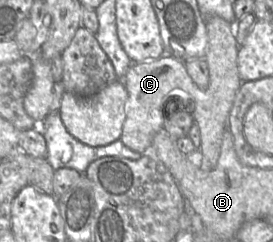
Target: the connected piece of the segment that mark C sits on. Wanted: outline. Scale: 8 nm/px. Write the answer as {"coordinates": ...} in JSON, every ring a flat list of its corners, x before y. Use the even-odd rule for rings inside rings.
{"coordinates":[[218,16,205,18,207,32,207,46,205,61,209,69,209,86,207,89,200,89,188,75,185,62,182,62,171,55,164,54,158,59,132,63,128,68,123,82,128,92,128,99,132,101,130,112,122,127,121,141,129,149,144,154,150,152,154,136,163,128,165,118,166,101,170,100,171,107,185,108,192,114,194,121,200,130,200,150,203,155,203,163,200,168,214,169,217,165,223,134,227,125,229,128,229,113,232,108,235,96,242,84,238,72,238,48,234,35,234,26],[180,99,182,102,172,104]]}

